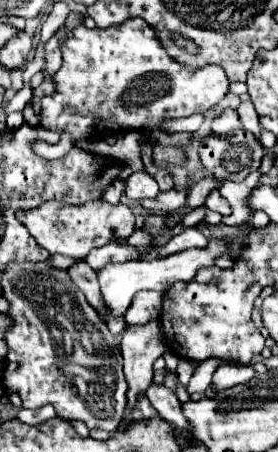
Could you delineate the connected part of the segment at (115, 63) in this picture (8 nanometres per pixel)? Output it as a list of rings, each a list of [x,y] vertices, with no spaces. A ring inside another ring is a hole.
[[[140,17],[128,19],[126,23],[108,29],[88,29],[86,25],[78,25],[60,45],[60,51],[62,67],[54,75],[54,93],[40,99],[40,125],[60,135],[60,141],[56,145],[46,145],[46,153],[40,153],[46,159],[64,157],[78,139],[94,139],[108,131],[140,131],[146,127],[148,119],[162,121],[206,113],[228,93],[228,79],[221,67],[206,65],[202,69],[190,71],[188,67],[172,61],[166,55],[166,49],[158,43],[154,29],[150,29],[150,25],[146,25],[146,21],[142,21]]]

